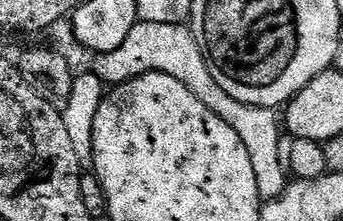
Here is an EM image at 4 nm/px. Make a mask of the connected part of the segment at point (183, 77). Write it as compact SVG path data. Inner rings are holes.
M141 21L119 47L106 53L98 53L93 59L91 71L109 87L123 85L148 73L162 73L171 75L171 79L179 79L179 83L183 83L187 91L191 91L191 95L195 95L195 99L199 99L199 103L207 107L207 111L215 111L215 115L219 115L219 119L223 119L227 127L235 127L235 135L239 135L239 139L243 139L243 143L249 148L251 167L255 167L255 179L262 198L281 196L287 184L287 169L283 164L283 141L281 145L283 125L278 114L271 109L244 105L239 103L239 99L231 99L231 95L227 95L227 91L223 91L223 87L215 83L215 75L211 75L199 43L184 24Z

